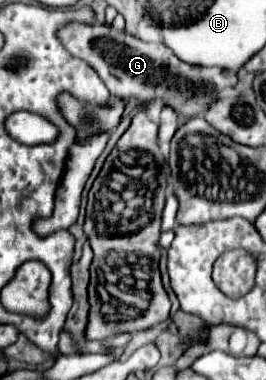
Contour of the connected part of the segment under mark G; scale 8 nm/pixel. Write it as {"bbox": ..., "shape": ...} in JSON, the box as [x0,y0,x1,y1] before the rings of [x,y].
{"bbox":[56,23,238,119],"shape":[[[66,23],[56,35],[70,55],[86,61],[100,75],[114,97],[140,99],[144,105],[150,101],[168,103],[170,107],[176,107],[180,119],[202,115],[208,109],[208,103],[214,101],[214,89],[234,87],[238,81],[238,73],[234,71],[184,63],[166,45],[144,43],[132,35],[112,29],[110,25]]]}

